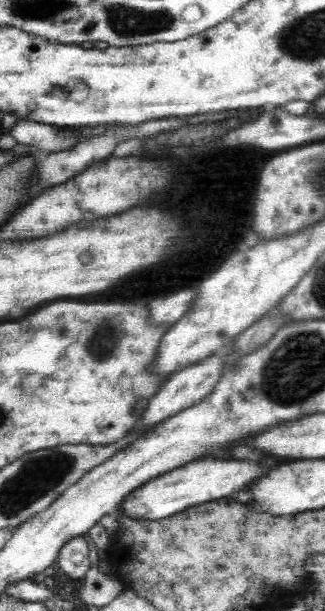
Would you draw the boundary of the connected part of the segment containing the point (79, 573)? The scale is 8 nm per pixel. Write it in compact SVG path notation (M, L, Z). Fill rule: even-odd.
M71 536L64 541L56 555L60 570L72 580L84 579L91 565L88 547L82 536Z

